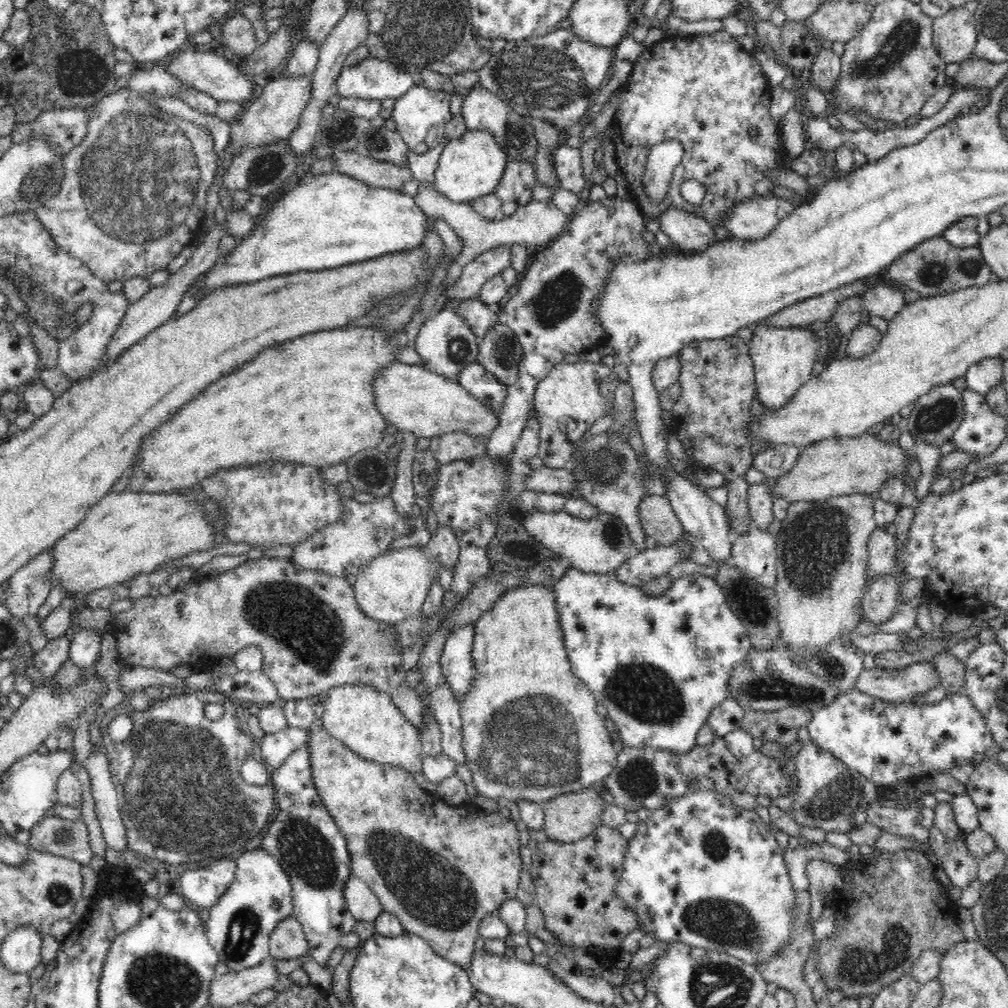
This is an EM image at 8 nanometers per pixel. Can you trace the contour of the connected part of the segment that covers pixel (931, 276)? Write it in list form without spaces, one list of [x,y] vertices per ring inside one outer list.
[[[942,236],[932,237],[927,241],[920,242],[920,244],[914,246],[913,249],[907,250],[904,254],[900,254],[900,256],[887,267],[888,276],[890,276],[892,280],[904,284],[907,289],[917,292],[920,297],[923,298],[940,297],[957,292],[958,290],[982,287],[989,284],[990,276],[992,276],[992,269],[986,264],[979,246],[968,248],[955,247]]]

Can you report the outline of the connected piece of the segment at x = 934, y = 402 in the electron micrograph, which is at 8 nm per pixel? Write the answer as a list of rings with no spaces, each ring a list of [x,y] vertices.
[[[948,383],[932,388],[914,403],[910,416],[903,424],[914,440],[928,442],[939,448],[947,440],[951,441],[965,416],[962,391]]]

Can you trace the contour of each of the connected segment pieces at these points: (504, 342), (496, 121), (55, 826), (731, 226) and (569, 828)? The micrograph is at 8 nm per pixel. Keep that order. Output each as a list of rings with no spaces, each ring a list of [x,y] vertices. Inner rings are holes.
[[[500,322],[478,341],[476,363],[486,368],[498,382],[513,385],[518,378],[524,350],[508,325]]]
[[[481,84],[472,86],[470,92],[463,96],[461,116],[470,130],[482,129],[492,132],[494,139],[500,144],[500,149],[504,149],[504,153],[506,153],[506,162],[528,159],[530,163],[534,164],[538,141],[534,136],[532,123],[526,125],[524,116],[512,110],[508,103],[502,101],[498,95],[484,89]]]
[[[49,813],[31,829],[27,847],[70,858],[87,865],[94,854],[90,850],[89,833],[83,821],[65,820]]]
[[[756,196],[734,206],[722,226],[736,239],[758,240],[766,238],[794,209],[786,198]]]
[[[592,788],[556,796],[543,806],[544,832],[550,841],[577,842],[603,826],[601,816],[606,802]]]

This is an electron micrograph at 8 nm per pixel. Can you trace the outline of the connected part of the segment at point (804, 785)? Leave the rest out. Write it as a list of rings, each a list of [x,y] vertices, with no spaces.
[[[812,740],[803,743],[795,762],[798,789],[790,814],[798,825],[820,828],[827,834],[849,834],[867,822],[869,805],[880,798],[874,782],[868,781],[856,770],[845,766],[832,753],[818,747]]]

